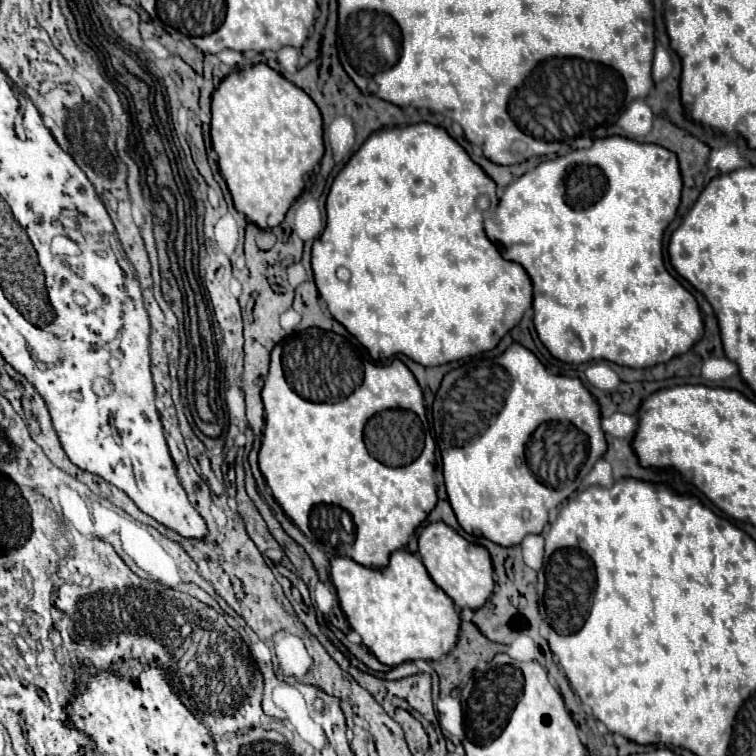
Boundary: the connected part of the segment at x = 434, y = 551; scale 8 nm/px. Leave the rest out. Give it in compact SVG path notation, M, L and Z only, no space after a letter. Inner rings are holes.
M432 522L422 530L422 534L418 536L418 554L434 584L442 588L460 610L464 608L478 610L492 594L494 580L492 580L492 562L488 552L482 546L464 540L444 522Z

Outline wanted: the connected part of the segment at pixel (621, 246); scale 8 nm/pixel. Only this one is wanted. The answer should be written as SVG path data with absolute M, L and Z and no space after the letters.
M622 136L602 138L602 140L596 140L592 148L588 150L574 150L566 156L546 160L538 164L532 172L526 172L524 176L516 178L512 184L506 186L494 214L484 220L484 230L486 230L488 240L498 246L502 258L520 264L528 272L532 280L532 288L534 288L534 302L532 302L534 328L536 328L540 342L550 350L554 358L566 364L608 360L608 362L614 362L618 366L628 366L628 368L650 368L650 366L668 362L674 356L688 352L702 338L704 322L702 322L694 296L678 280L674 280L668 274L668 270L664 268L664 260L662 260L662 236L664 236L666 226L676 216L676 210L680 204L680 190L682 190L682 180L680 180L678 160L674 152L662 146L656 146L656 144L642 144L642 142L622 138Z

